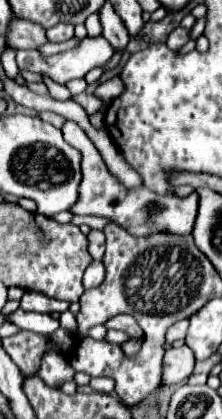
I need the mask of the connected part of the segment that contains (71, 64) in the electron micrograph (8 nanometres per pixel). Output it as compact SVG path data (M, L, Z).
M103 35L85 37L77 47L57 53L53 57L41 59L39 51L17 51L19 69L33 73L47 73L53 81L65 85L71 79L83 79L91 69L103 67L113 55L109 41Z

